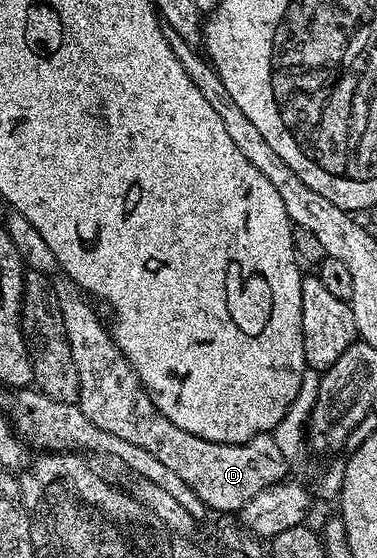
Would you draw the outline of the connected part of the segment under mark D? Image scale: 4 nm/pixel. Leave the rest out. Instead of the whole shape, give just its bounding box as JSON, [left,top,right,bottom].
[57,278,288,512]

